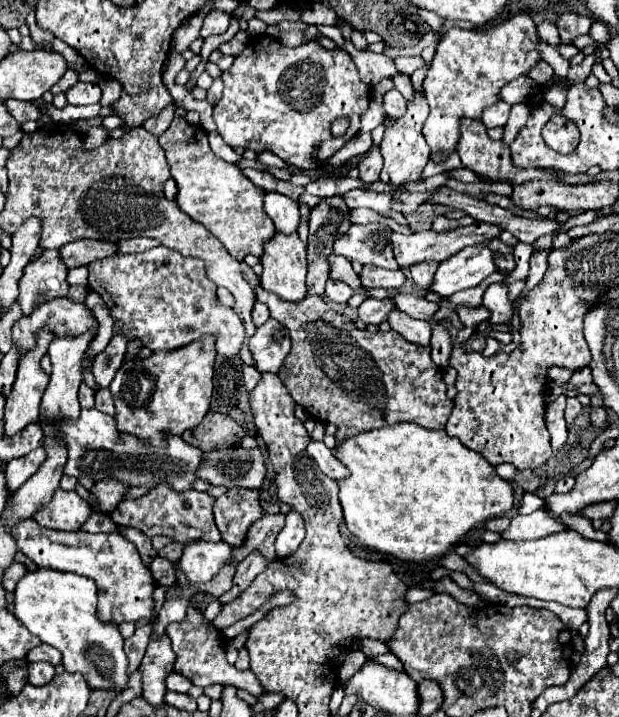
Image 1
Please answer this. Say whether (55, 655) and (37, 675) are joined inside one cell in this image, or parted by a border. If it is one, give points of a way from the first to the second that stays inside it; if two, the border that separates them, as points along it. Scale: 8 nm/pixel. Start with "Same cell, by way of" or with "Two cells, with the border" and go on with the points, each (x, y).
Two cells, with the border (27, 664), (35, 662), (46, 662), (55, 667)

